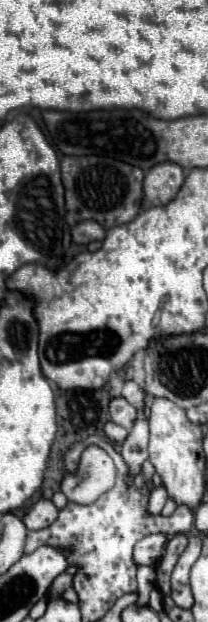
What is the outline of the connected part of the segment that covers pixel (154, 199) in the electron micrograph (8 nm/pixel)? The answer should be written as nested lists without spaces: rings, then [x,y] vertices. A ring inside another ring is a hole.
[[[161,162],[145,174],[145,180],[143,180],[145,198],[153,206],[163,206],[165,202],[171,202],[175,198],[183,180],[185,180],[185,172],[179,164]]]

